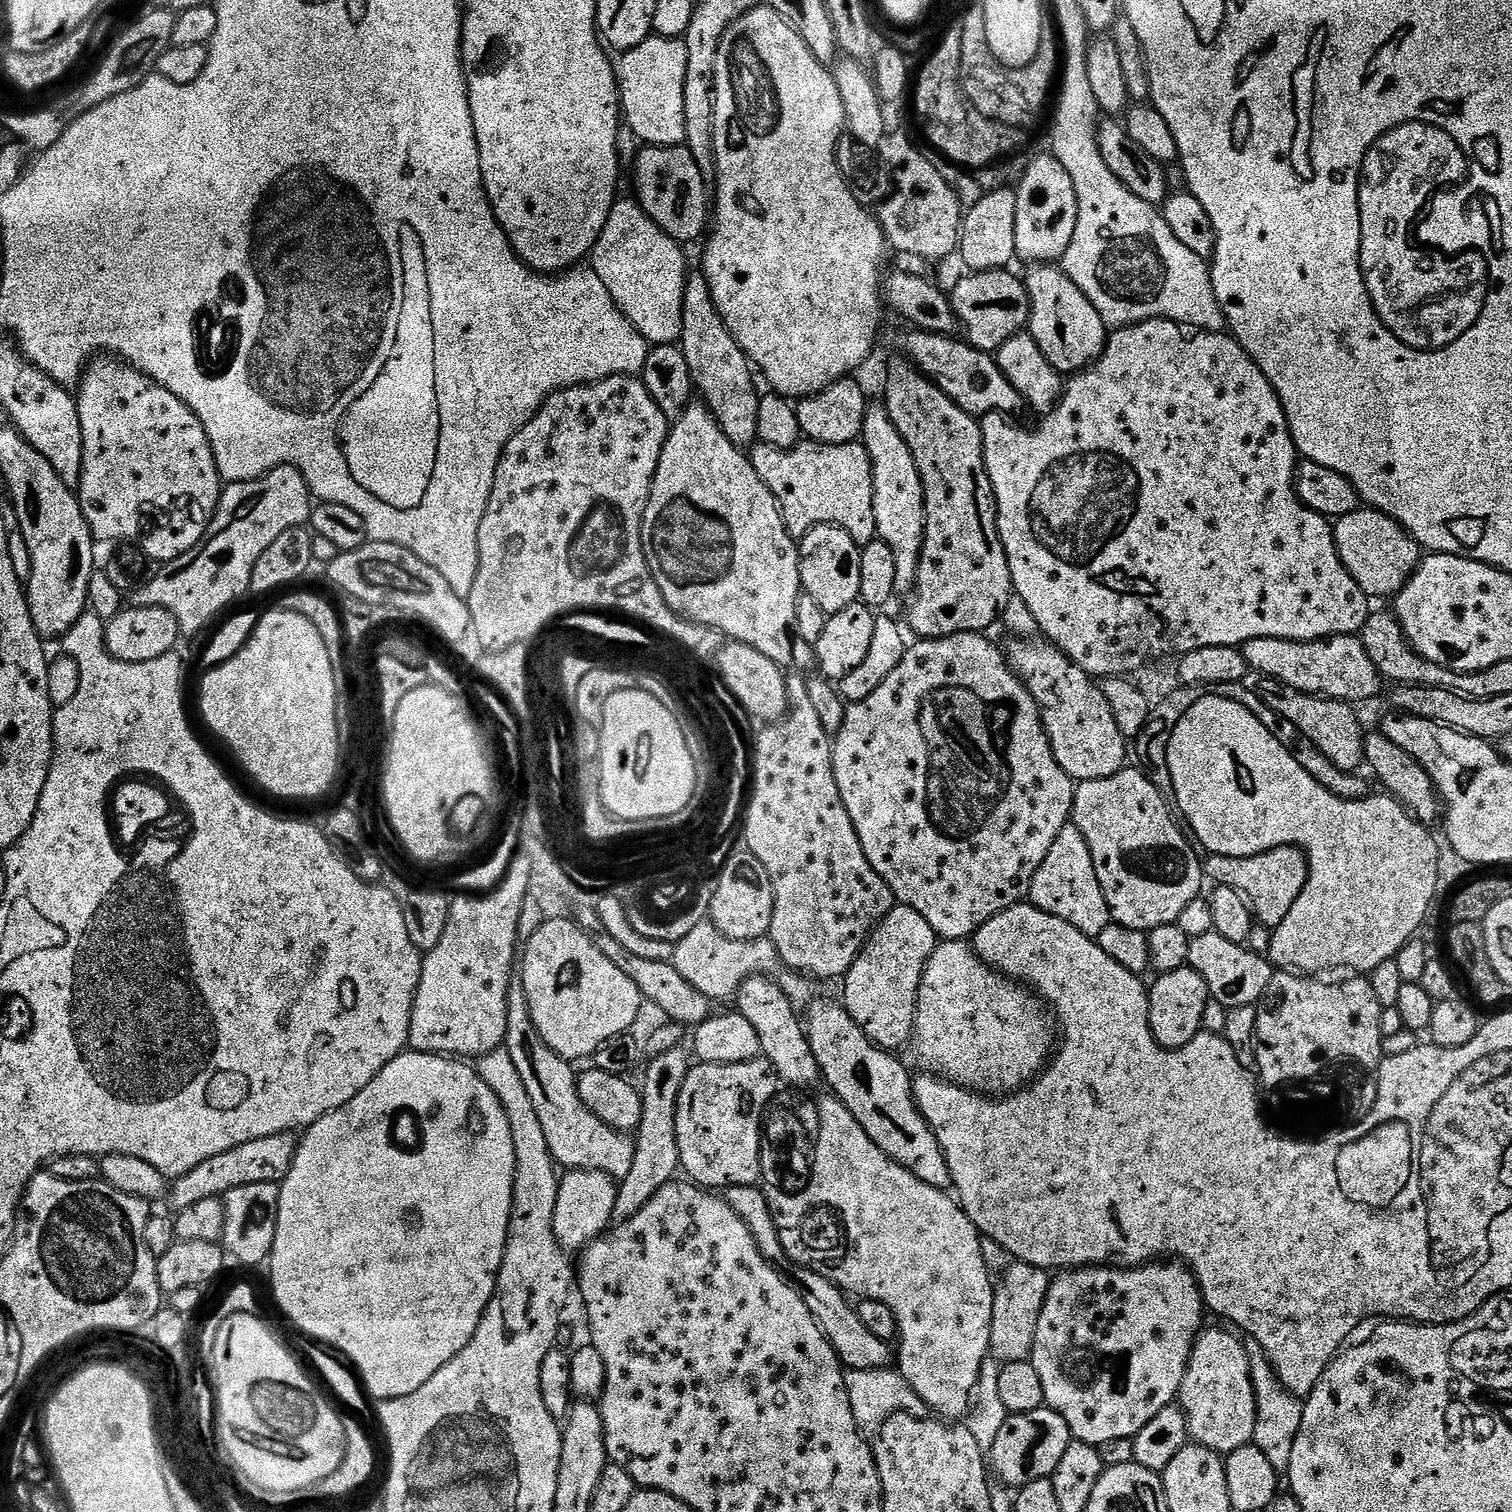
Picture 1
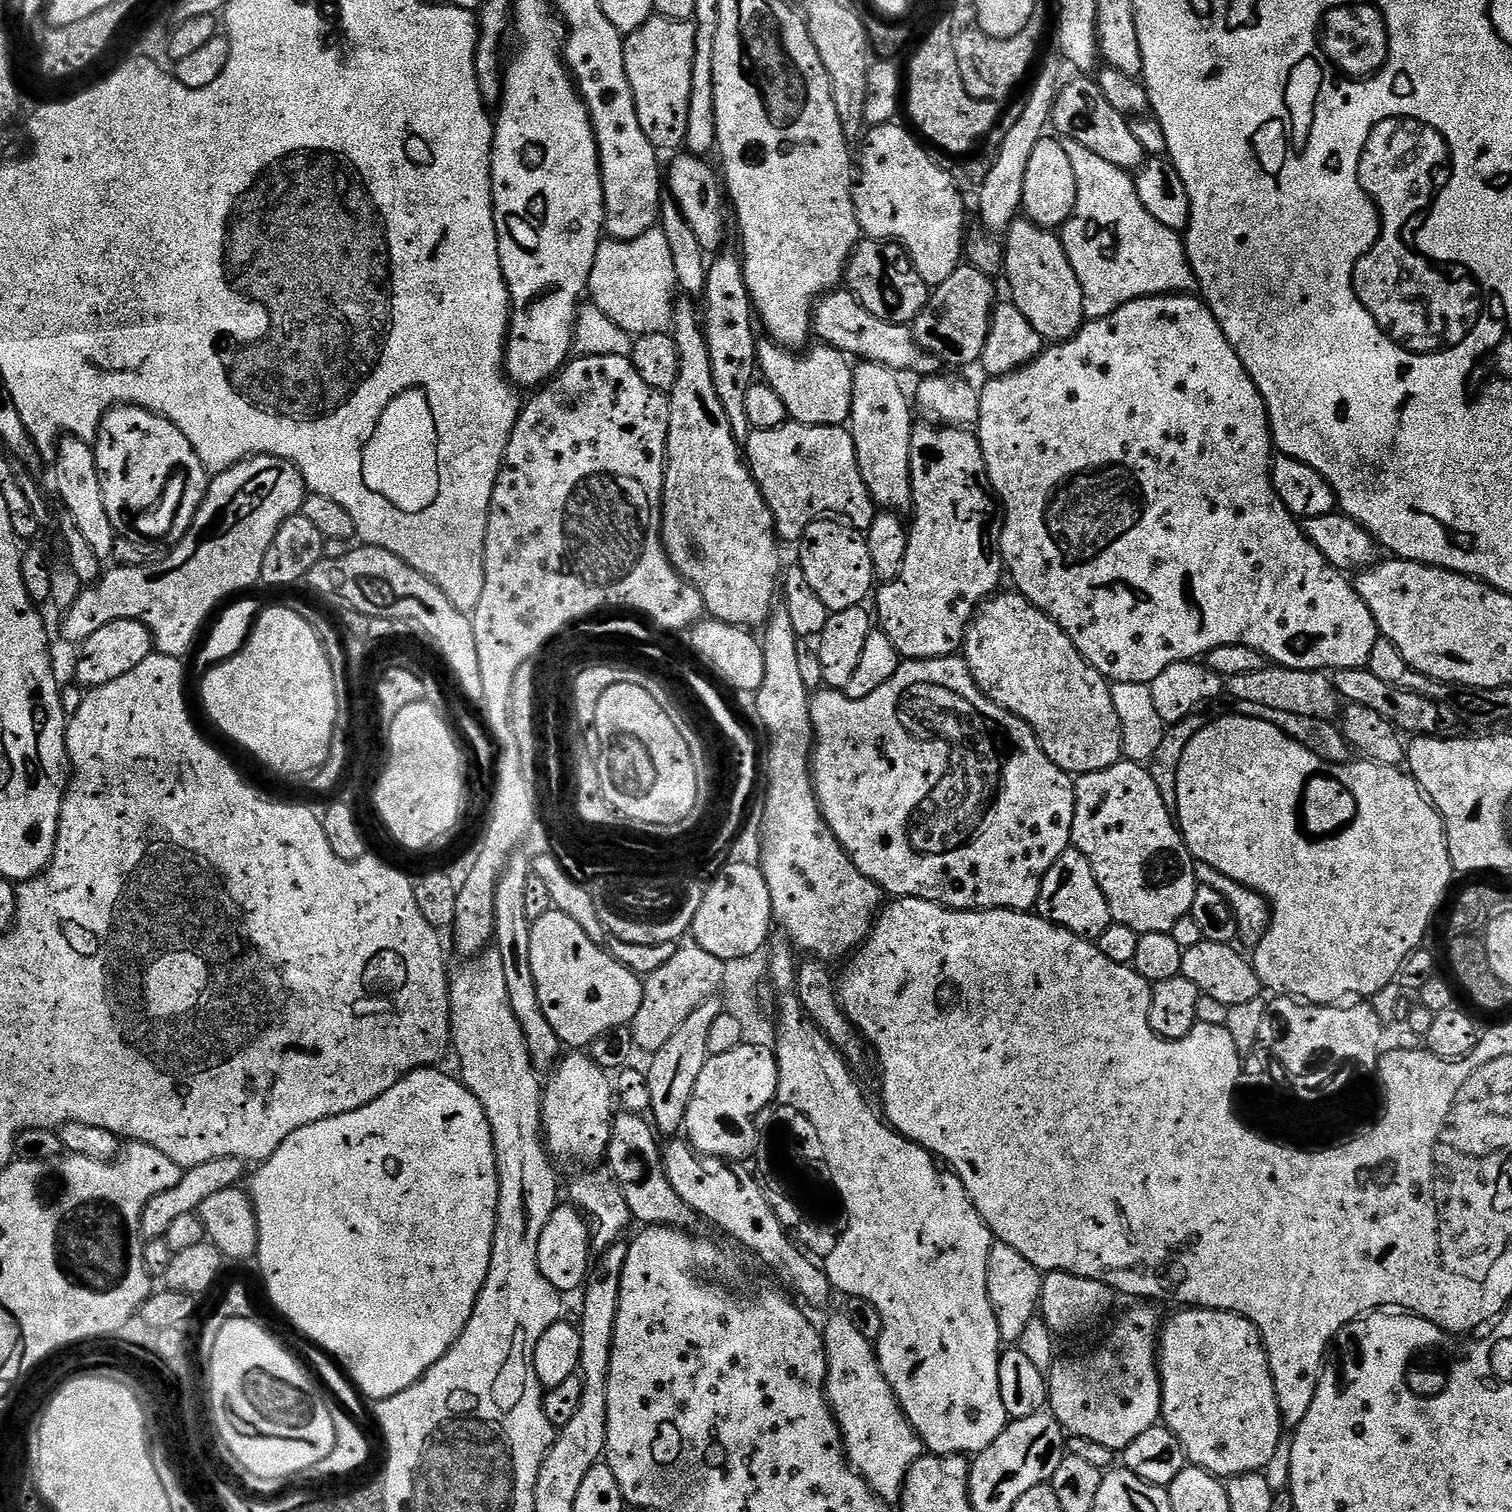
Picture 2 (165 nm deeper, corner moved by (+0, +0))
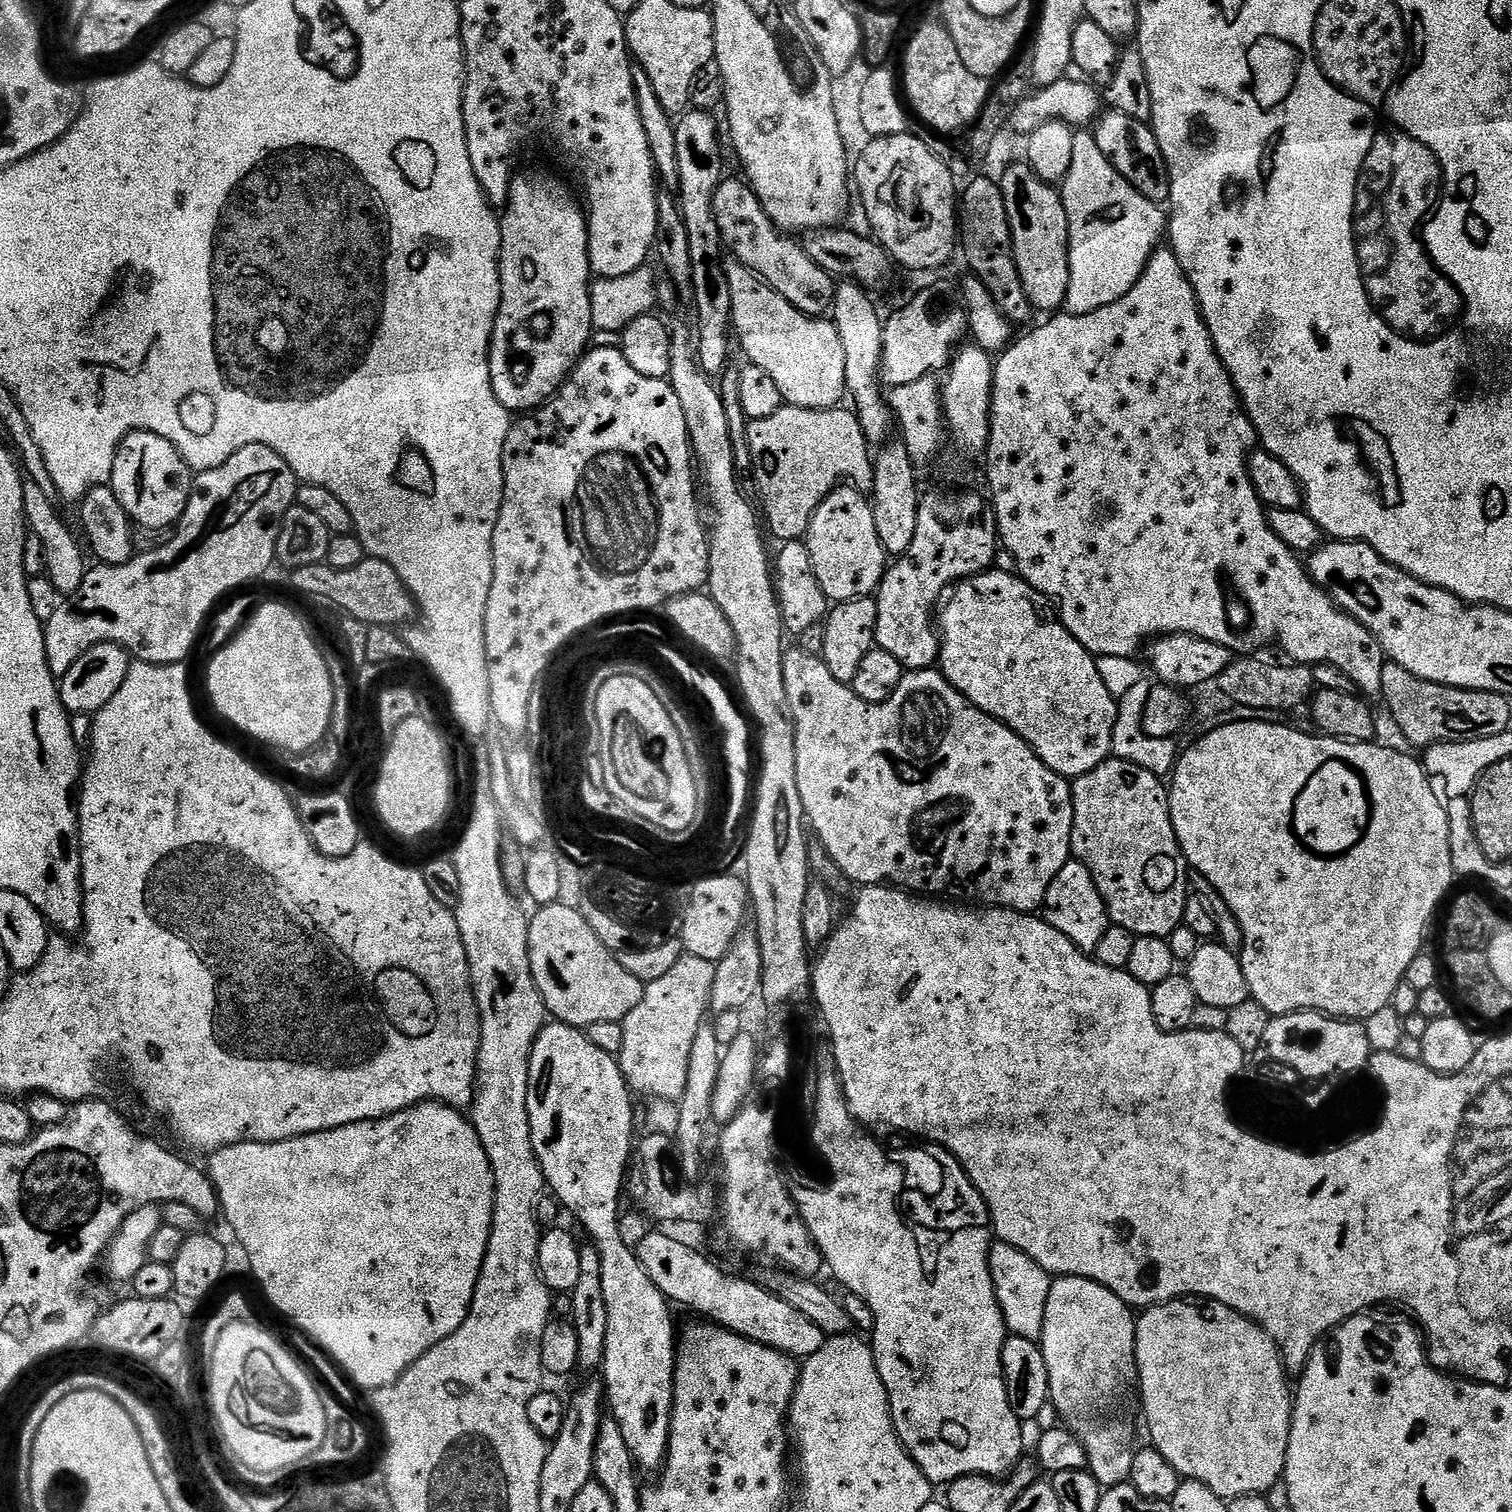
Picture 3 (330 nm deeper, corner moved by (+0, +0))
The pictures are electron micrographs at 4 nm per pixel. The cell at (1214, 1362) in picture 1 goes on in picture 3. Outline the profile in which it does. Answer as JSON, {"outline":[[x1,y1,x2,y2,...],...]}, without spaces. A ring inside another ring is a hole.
{"outline":[[1181,1298,1171,1300,1169,1304,1154,1304,1143,1309,1136,1321,1136,1375,1138,1377,1138,1400,1144,1403,1144,1420,1148,1423,1148,1436,1151,1447,1157,1448,1174,1466,1174,1470,1184,1480,1196,1480,1205,1484,1215,1496,1227,1502,1239,1496,1259,1496,1271,1493,1271,1488,1281,1483,1286,1462,1286,1450,1290,1442,1290,1426,1292,1425,1292,1406,1294,1392,1288,1388,1289,1373,1280,1357,1280,1347,1253,1320,1248,1320,1242,1314,1230,1310,1215,1302,1189,1302]]}

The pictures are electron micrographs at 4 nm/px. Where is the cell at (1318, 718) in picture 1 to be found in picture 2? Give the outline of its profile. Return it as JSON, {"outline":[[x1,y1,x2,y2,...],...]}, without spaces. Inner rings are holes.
{"outline":[[1266,666,1246,674,1229,676,1226,680,1226,692,1236,702,1254,702,1255,705,1268,706,1271,709,1288,710,1293,714,1306,715,1331,721,1342,708,1342,697,1336,690,1333,679,1324,672,1307,672,1279,666]]}

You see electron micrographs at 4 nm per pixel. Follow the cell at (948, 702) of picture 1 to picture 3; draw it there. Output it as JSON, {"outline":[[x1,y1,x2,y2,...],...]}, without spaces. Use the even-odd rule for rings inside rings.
{"outline":[[792,646,784,654,784,685,788,711,796,725,796,777,804,814,811,831,812,828,816,831,821,846,840,867,842,875,849,876,856,886,895,886,912,894,931,894,936,898,965,896,968,899,965,901,980,906,1013,908,1016,912,1029,914,1043,909,1050,882,1054,882,1058,870,1062,870,1072,856,1072,785,1065,777,1046,767,1021,736,973,706,935,667,923,668,920,672,905,671,902,682,898,682,898,690,894,690,886,702,867,704,854,694,851,686,838,682,838,678,830,674,821,657,811,656,798,646]]}

